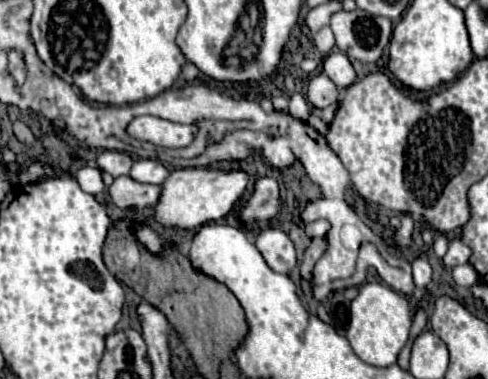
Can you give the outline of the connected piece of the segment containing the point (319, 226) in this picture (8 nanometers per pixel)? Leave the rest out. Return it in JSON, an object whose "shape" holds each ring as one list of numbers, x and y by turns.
{"shape":[[316,220,316,222,306,224,306,234,308,234,310,238,314,238,314,236,324,238,324,236,328,234,328,230,330,230,330,222,328,222,328,220]]}

